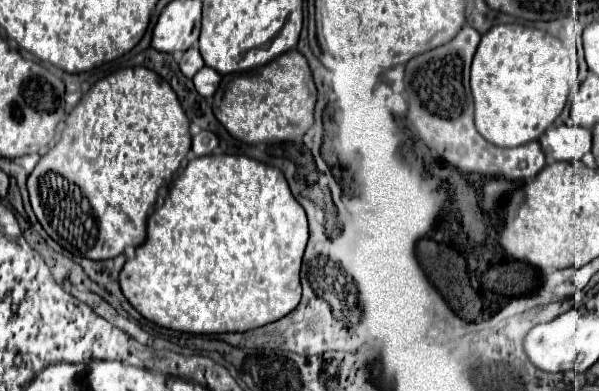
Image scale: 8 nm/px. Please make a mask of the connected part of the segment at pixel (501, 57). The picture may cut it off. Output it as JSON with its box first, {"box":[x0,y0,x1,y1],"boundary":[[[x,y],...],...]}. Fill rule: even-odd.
{"box":[472,25,572,147],"boundary":[[[496,25],[478,45],[472,61],[472,97],[478,133],[496,147],[536,141],[568,101],[572,61],[560,39],[524,25]]]}

